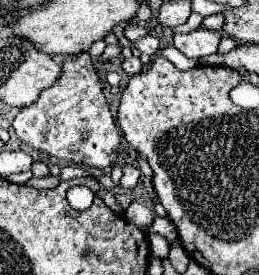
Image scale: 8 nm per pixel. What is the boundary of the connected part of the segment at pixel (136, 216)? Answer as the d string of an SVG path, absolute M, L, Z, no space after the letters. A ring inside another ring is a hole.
M131 202L125 211L125 218L139 228L145 230L154 219L153 212L142 204Z

